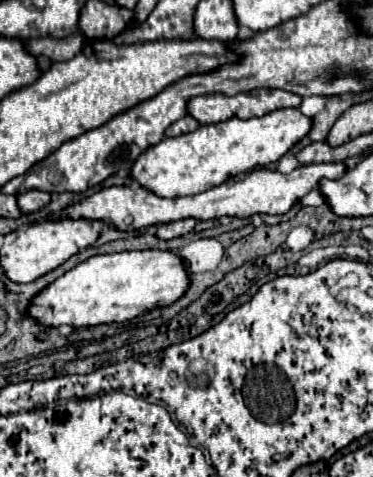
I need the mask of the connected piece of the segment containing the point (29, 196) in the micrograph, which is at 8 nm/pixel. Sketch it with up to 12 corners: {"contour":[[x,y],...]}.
{"contour":[[45,191],[17,195],[23,213],[45,207],[51,197]]}

